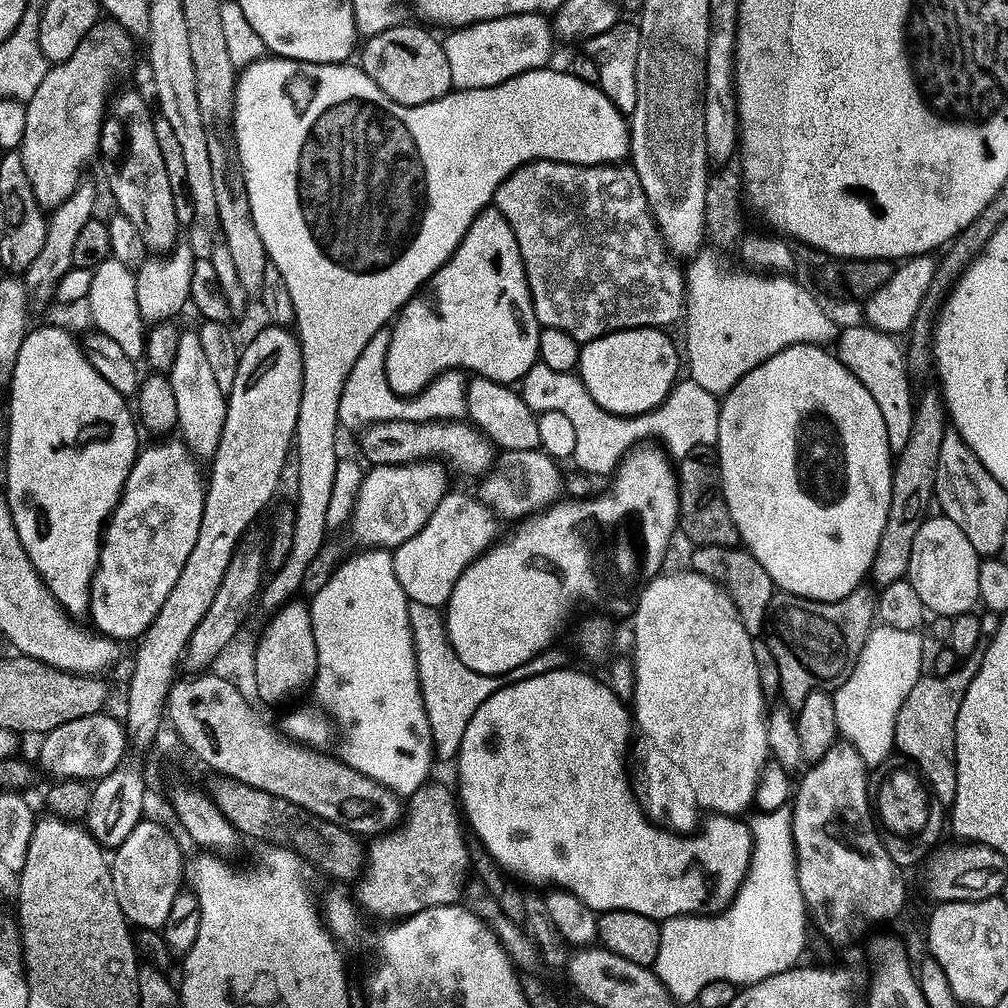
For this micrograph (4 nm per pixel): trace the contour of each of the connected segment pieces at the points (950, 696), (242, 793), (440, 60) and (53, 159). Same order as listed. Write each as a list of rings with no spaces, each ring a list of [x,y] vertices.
[[[986,610],[979,617],[981,626],[974,650],[963,657],[956,668],[945,677],[921,675],[920,681],[913,686],[910,694],[906,694],[906,702],[902,702],[894,722],[895,751],[913,760],[909,761],[920,773],[924,783],[930,786],[931,795],[937,805],[951,806],[954,802],[958,710],[962,706],[962,698],[966,698],[966,690],[974,674],[978,674],[978,666],[982,666],[982,658],[989,648],[991,637],[1000,625],[1000,616],[997,613]]]
[[[217,775],[214,780],[210,787],[212,800],[243,837],[264,840],[263,843],[274,846],[290,845],[292,851],[309,865],[316,864],[330,877],[342,882],[355,881],[363,871],[366,848],[355,833],[298,807],[288,799],[246,786],[246,782],[224,775]]]
[[[395,24],[393,28],[382,30],[382,34],[367,37],[358,48],[358,66],[376,83],[378,90],[386,94],[386,98],[402,106],[422,106],[453,91],[450,61],[446,59],[443,43],[435,40],[427,32],[427,27],[416,24]]]
[[[111,18],[101,19],[78,42],[78,50],[66,62],[49,67],[38,90],[26,101],[26,134],[18,151],[41,208],[56,208],[81,184],[84,163],[91,156],[93,159],[100,147],[100,131],[113,91],[112,79],[132,64],[136,52],[132,44],[133,36],[121,24]]]

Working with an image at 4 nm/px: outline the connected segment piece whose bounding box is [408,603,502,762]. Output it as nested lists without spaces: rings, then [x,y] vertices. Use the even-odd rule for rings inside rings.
[[[409,603],[408,617],[414,642],[414,654],[418,666],[418,678],[422,690],[422,702],[426,706],[426,718],[430,722],[432,750],[448,762],[455,761],[458,750],[462,746],[462,734],[466,734],[466,726],[470,726],[470,718],[474,718],[474,710],[501,688],[499,676],[478,674],[454,654],[452,644],[448,640],[448,630],[444,627],[441,609],[434,605]]]

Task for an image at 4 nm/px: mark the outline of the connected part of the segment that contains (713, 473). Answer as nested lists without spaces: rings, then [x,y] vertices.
[[[699,444],[688,456],[678,460],[678,487],[680,489],[679,531],[696,546],[726,546],[735,548],[741,543],[738,526],[730,518],[730,510],[724,501],[724,490],[720,487],[720,473],[713,463],[718,453],[710,444]]]

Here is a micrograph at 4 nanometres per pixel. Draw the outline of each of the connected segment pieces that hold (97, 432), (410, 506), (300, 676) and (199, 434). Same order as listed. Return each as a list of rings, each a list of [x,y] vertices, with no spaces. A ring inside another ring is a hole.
[[[33,327],[31,331],[25,335],[22,346],[18,350],[18,358],[14,362],[12,367],[12,374],[10,377],[10,383],[12,383],[12,389],[8,392],[8,469],[4,472],[4,484],[6,489],[10,514],[13,516],[14,526],[17,527],[18,537],[21,538],[22,546],[26,550],[26,554],[29,555],[30,562],[36,568],[38,574],[45,582],[45,586],[49,588],[50,594],[54,596],[57,602],[61,605],[65,612],[73,618],[83,617],[88,611],[88,603],[90,602],[90,590],[92,589],[92,575],[96,573],[96,563],[100,557],[100,542],[102,539],[102,529],[105,527],[106,521],[111,517],[113,508],[120,502],[120,491],[124,489],[124,483],[128,477],[128,472],[132,469],[132,464],[136,460],[136,454],[138,451],[138,443],[136,444],[136,428],[138,432],[138,424],[134,419],[133,409],[130,407],[129,401],[122,394],[118,394],[118,390],[114,390],[114,386],[110,386],[110,382],[106,382],[104,378],[94,370],[90,362],[87,361],[85,352],[83,350],[81,341],[71,336],[64,328],[36,328]]]
[[[420,461],[414,464],[400,464],[396,466],[373,465],[360,483],[356,495],[355,506],[350,513],[353,536],[363,547],[383,547],[395,550],[406,540],[412,538],[429,522],[429,518],[436,510],[440,500],[448,493],[446,486],[447,469],[439,461]]]
[[[293,598],[289,600],[276,612],[271,613],[267,620],[268,625],[265,626],[264,633],[261,634],[260,640],[255,641],[256,653],[253,655],[255,677],[258,678],[258,694],[261,695],[265,705],[272,704],[275,700],[284,700],[287,696],[300,692],[307,684],[309,687],[315,681],[316,671],[318,670],[318,650],[314,642],[312,609],[303,599]]]
[[[181,331],[174,354],[174,366],[166,373],[170,386],[174,386],[174,399],[178,401],[178,434],[192,455],[201,461],[211,461],[222,438],[228,402],[226,393],[214,379],[214,373],[202,350],[199,331]]]

